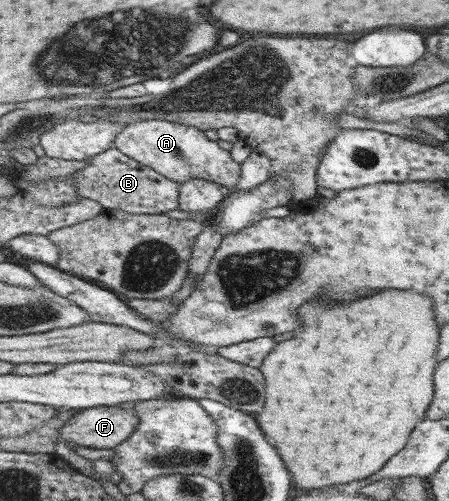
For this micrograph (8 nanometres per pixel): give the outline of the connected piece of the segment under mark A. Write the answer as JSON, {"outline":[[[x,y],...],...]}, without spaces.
{"outline":[[[146,120],[126,125],[118,133],[114,146],[137,160],[144,166],[149,166],[180,184],[190,182],[193,178],[203,178],[216,182],[227,191],[233,191],[237,180],[241,178],[241,164],[237,163],[218,142],[206,138],[203,130],[168,120]]]}

